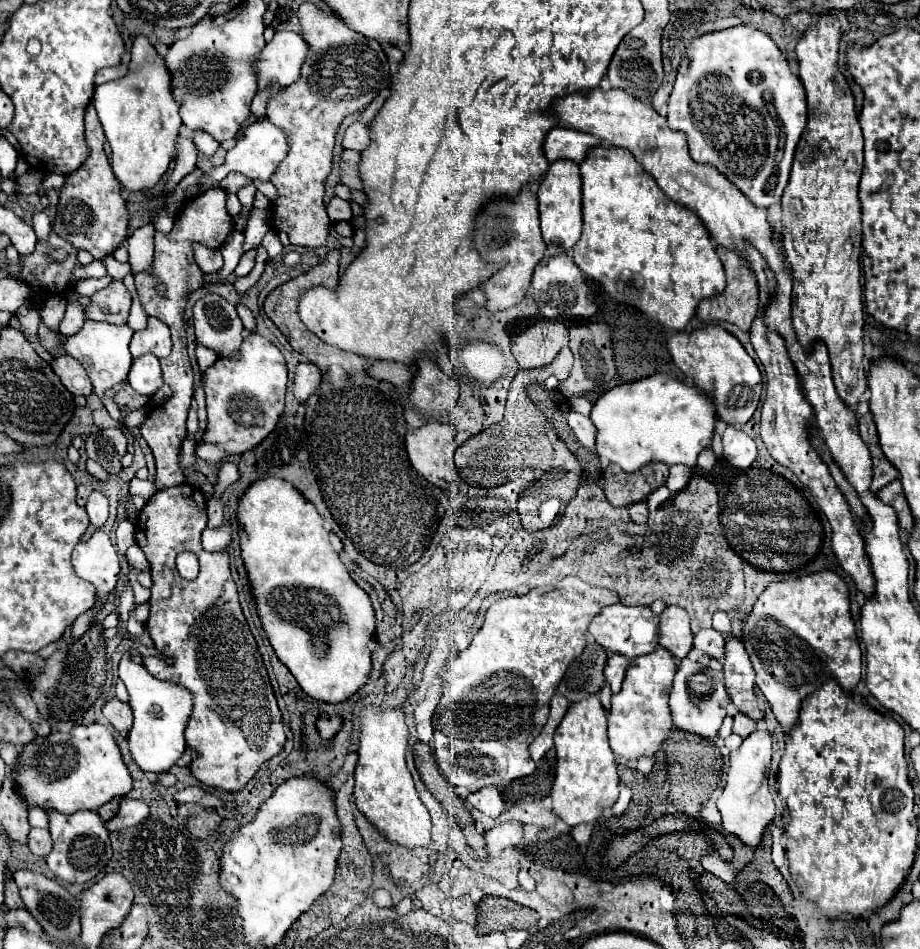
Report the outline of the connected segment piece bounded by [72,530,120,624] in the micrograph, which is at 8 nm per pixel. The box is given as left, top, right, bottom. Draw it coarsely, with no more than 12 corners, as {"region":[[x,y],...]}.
{"region":[[96,530],[72,552],[72,566],[96,588],[96,624],[120,574],[108,534]]}

